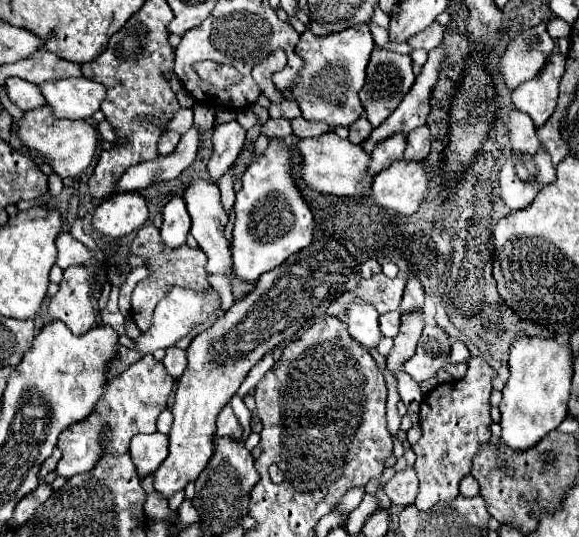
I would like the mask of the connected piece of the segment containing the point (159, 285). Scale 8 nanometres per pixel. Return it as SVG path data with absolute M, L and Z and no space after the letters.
M144 225L138 235L132 241L130 247L132 255L140 255L148 259L148 267L150 267L150 277L140 281L134 291L132 291L132 319L138 325L140 331L146 331L152 325L152 315L154 315L154 307L158 305L160 297L164 297L164 293L168 293L168 289L172 285L176 287L188 287L188 289L210 289L210 281L208 281L208 273L204 269L206 265L206 255L202 249L192 249L188 245L182 245L180 249L168 249L168 245L164 245L164 241L160 241L158 229L154 225Z

